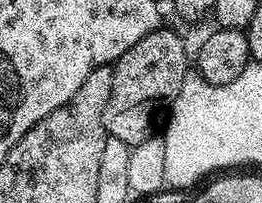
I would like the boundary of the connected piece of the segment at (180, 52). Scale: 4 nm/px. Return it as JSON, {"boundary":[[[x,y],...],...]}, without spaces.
{"boundary":[[[161,29],[154,33],[146,33],[134,49],[126,49],[122,57],[112,67],[114,87],[110,89],[110,97],[104,102],[104,127],[111,138],[122,141],[126,146],[134,148],[142,141],[153,138],[156,118],[163,116],[171,108],[182,89],[182,81],[190,73],[190,51],[184,48],[184,39],[176,31]]]}

